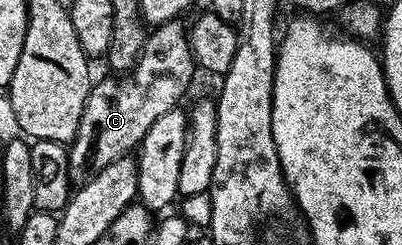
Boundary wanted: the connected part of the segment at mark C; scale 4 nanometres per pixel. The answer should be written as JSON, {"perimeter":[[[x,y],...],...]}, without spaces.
{"perimeter":[[[174,20],[165,22],[156,27],[146,37],[145,47],[139,56],[139,60],[133,65],[133,69],[124,76],[109,76],[101,83],[90,85],[89,95],[83,108],[83,116],[79,120],[79,132],[73,137],[69,151],[69,180],[74,187],[84,186],[90,182],[107,164],[115,160],[132,155],[138,149],[147,136],[147,128],[163,116],[163,112],[171,112],[178,109],[181,97],[189,90],[189,81],[193,78],[195,63],[193,61],[193,50],[189,46],[189,36],[186,27],[180,26],[181,22]]]}

